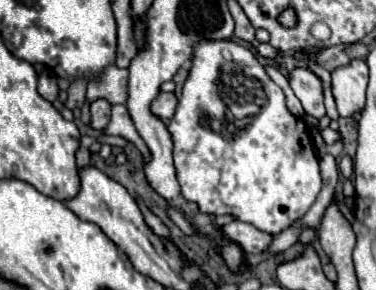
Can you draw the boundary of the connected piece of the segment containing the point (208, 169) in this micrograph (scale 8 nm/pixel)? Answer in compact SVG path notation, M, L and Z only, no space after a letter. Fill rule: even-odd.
M202 40L194 46L194 64L182 88L176 114L168 124L168 132L174 142L174 166L180 192L188 202L198 204L200 212L234 216L276 236L304 216L322 188L318 156L308 126L288 110L282 88L272 82L252 50L232 40ZM222 94L244 96L238 96L238 102L226 104Z

